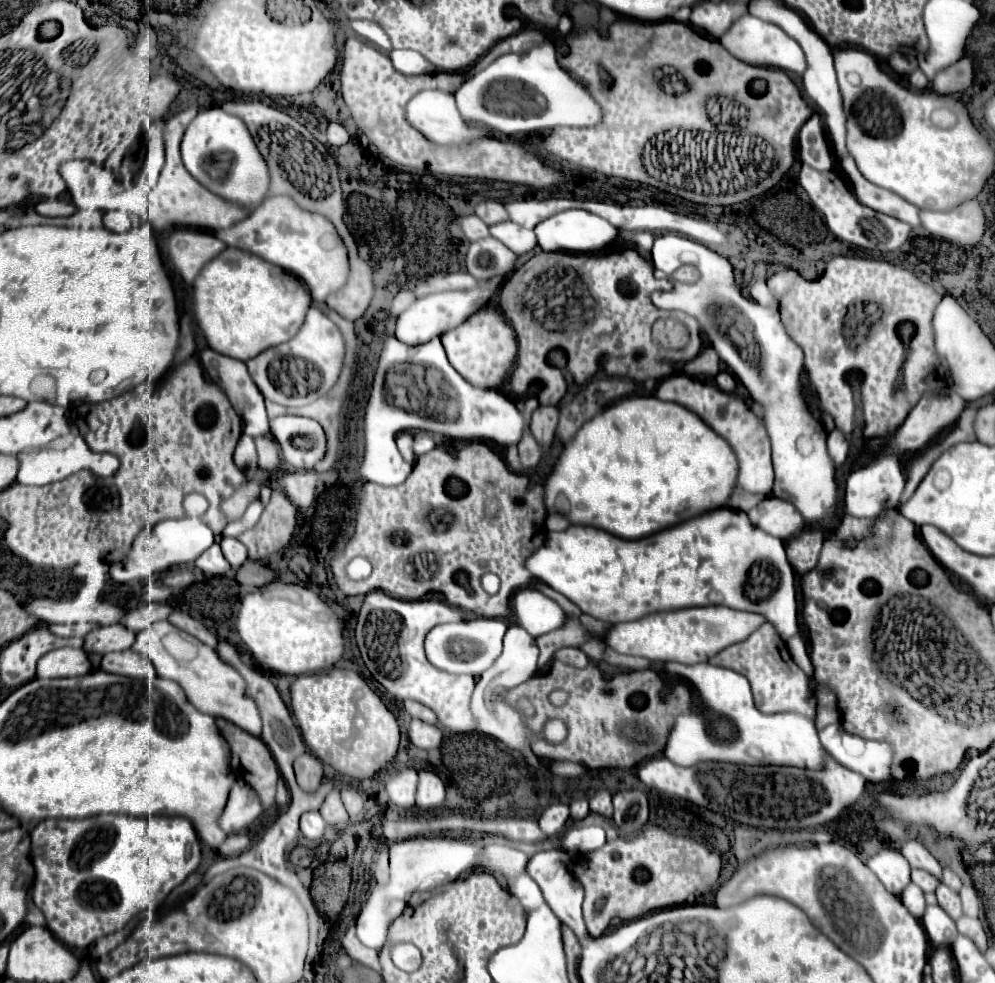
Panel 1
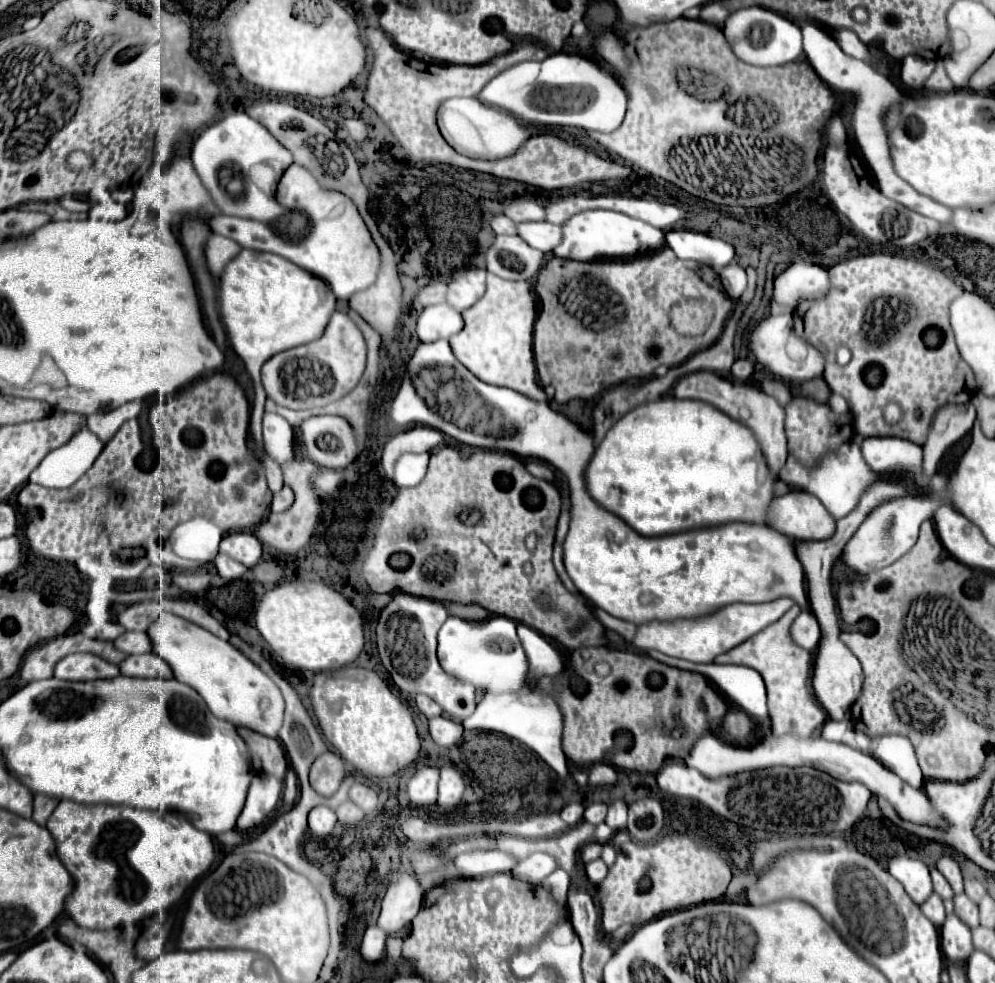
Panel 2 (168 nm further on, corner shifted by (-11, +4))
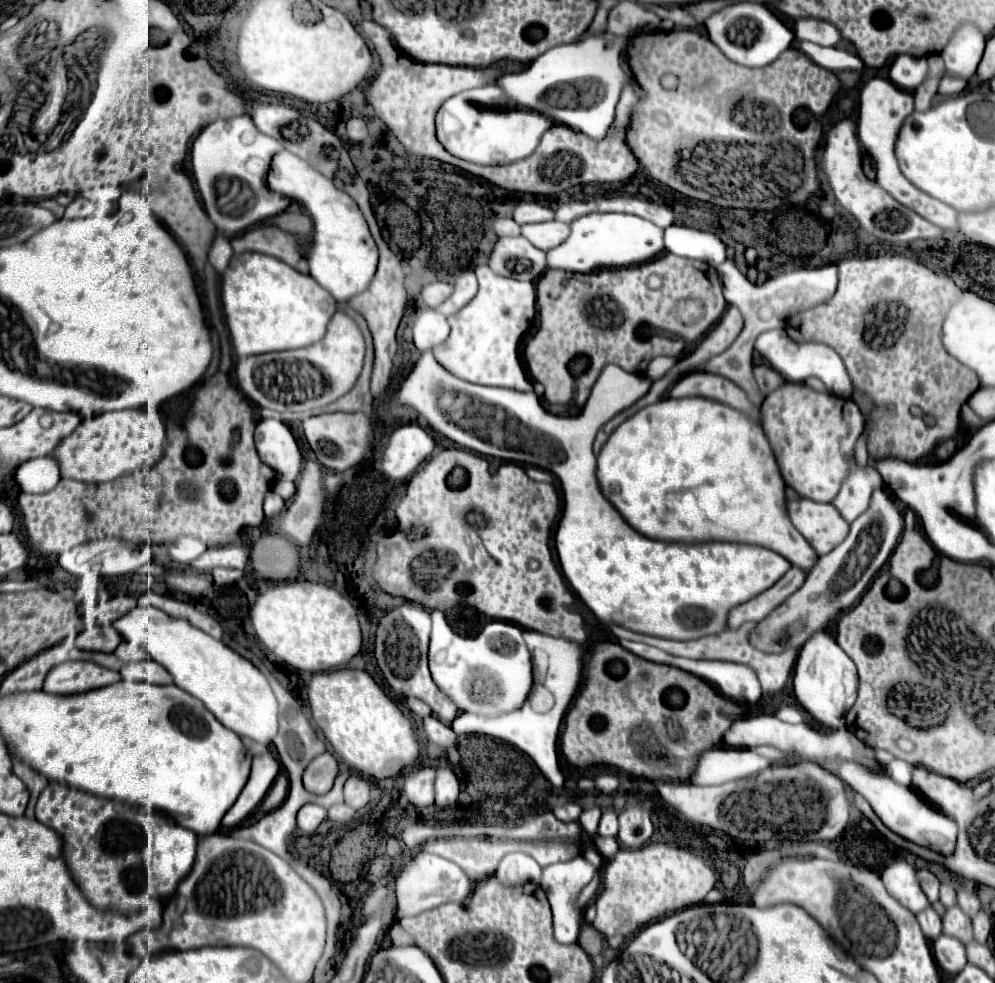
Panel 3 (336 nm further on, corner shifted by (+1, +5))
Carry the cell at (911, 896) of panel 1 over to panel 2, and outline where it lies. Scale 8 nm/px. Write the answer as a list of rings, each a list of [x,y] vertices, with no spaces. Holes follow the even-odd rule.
[[[935,893],[933,897],[929,897],[929,901],[925,901],[925,905],[921,905],[921,911],[935,927],[941,927],[945,923],[945,907],[941,897],[937,897]]]

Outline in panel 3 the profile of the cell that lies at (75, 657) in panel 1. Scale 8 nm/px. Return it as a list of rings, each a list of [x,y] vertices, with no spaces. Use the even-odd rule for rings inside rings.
[[[61,662],[45,676],[43,690],[55,694],[77,694],[115,684],[119,678],[119,672],[103,668],[95,662]]]

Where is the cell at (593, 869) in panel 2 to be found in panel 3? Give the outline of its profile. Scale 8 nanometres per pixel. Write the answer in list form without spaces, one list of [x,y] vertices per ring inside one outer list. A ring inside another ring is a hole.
[[[583,856],[543,868],[541,886],[547,892],[547,898],[549,898],[549,904],[553,910],[553,936],[559,944],[575,944],[577,942],[577,934],[581,928],[581,914],[575,910],[575,898],[581,892],[581,888],[585,884],[589,884],[589,880],[595,876],[595,872],[597,872],[597,868],[591,862],[587,862]]]

